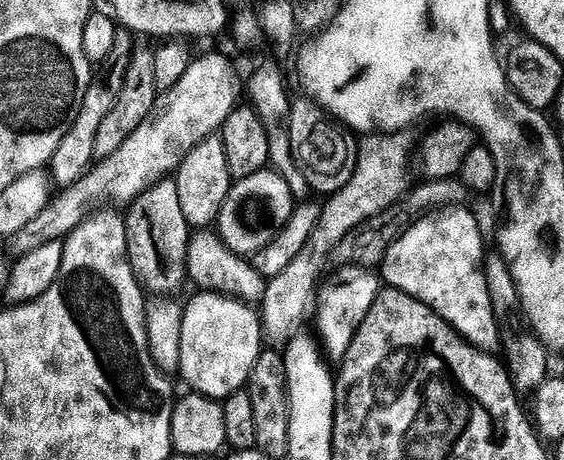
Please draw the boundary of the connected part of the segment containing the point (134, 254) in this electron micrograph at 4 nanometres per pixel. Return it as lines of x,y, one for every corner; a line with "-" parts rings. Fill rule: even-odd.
165,178
144,194
140,194
129,205
125,213
126,253
130,264
139,277
151,276
150,288
153,295
166,298
183,283
187,283
186,259
192,229
184,218
184,209
180,207
180,193
176,191
173,178

